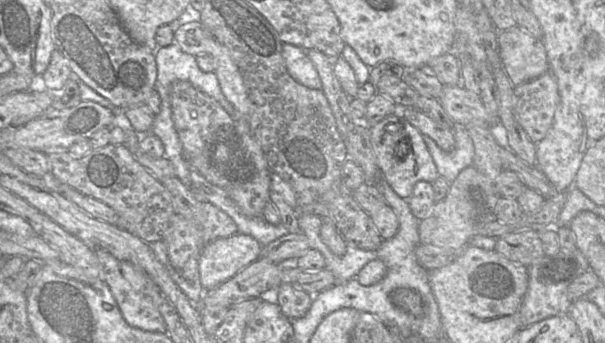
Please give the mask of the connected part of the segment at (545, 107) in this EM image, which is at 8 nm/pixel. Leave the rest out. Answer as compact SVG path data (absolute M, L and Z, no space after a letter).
M551 71L514 88L516 112L528 138L535 144L545 138L560 103L558 83Z

